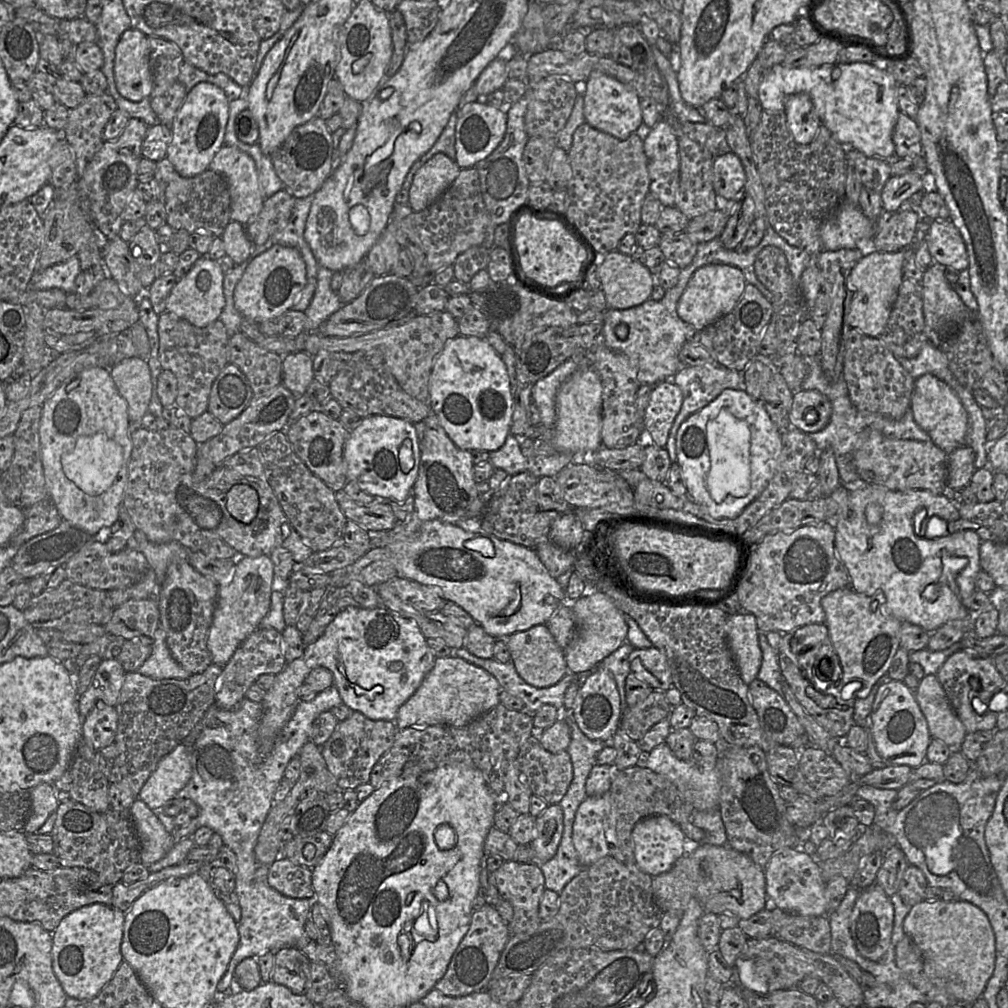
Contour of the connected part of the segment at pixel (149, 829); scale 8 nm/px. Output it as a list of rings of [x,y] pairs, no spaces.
[[[139,798],[129,812],[140,841],[140,863],[149,866],[166,856],[176,842],[155,812]]]

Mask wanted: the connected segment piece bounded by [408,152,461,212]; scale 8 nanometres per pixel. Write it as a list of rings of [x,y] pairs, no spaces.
[[[436,153],[415,173],[408,205],[415,212],[435,202],[458,177],[461,168],[444,153]]]

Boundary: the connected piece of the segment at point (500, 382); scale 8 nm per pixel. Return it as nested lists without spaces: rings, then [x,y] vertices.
[[[460,334],[446,341],[430,374],[429,395],[431,410],[457,447],[491,452],[504,445],[513,415],[510,379],[502,356],[485,338]]]

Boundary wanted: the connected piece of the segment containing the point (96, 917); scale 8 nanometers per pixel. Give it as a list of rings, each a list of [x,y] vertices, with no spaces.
[[[101,903],[81,907],[65,916],[52,933],[52,968],[69,998],[98,995],[124,961],[121,953],[125,913]]]

